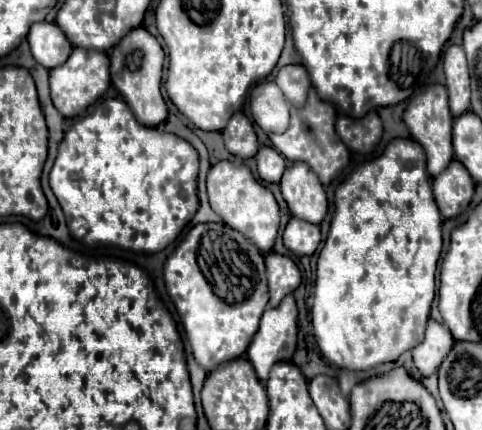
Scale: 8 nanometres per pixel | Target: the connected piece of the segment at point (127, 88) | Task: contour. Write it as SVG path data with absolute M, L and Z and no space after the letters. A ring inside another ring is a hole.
M142 26L130 30L120 40L120 44L116 44L112 48L112 54L110 54L112 84L124 96L124 100L130 106L130 110L134 112L136 120L140 124L144 124L144 126L154 126L156 128L160 122L166 120L166 114L168 114L164 98L162 98L162 92L160 92L160 86L162 86L162 64L164 64L162 46Z

